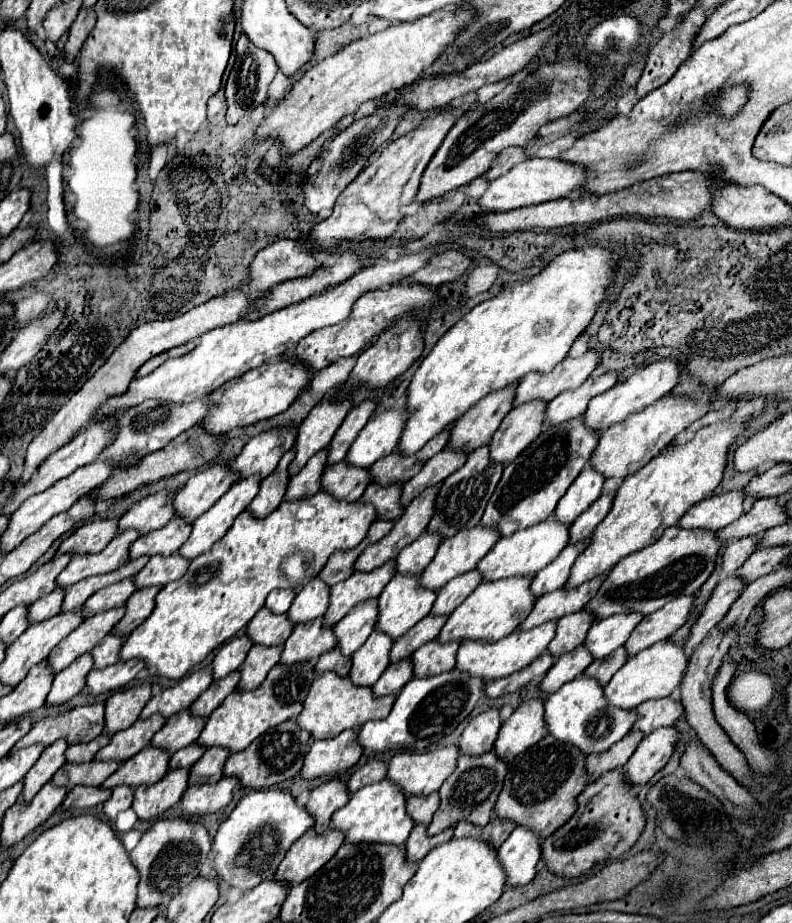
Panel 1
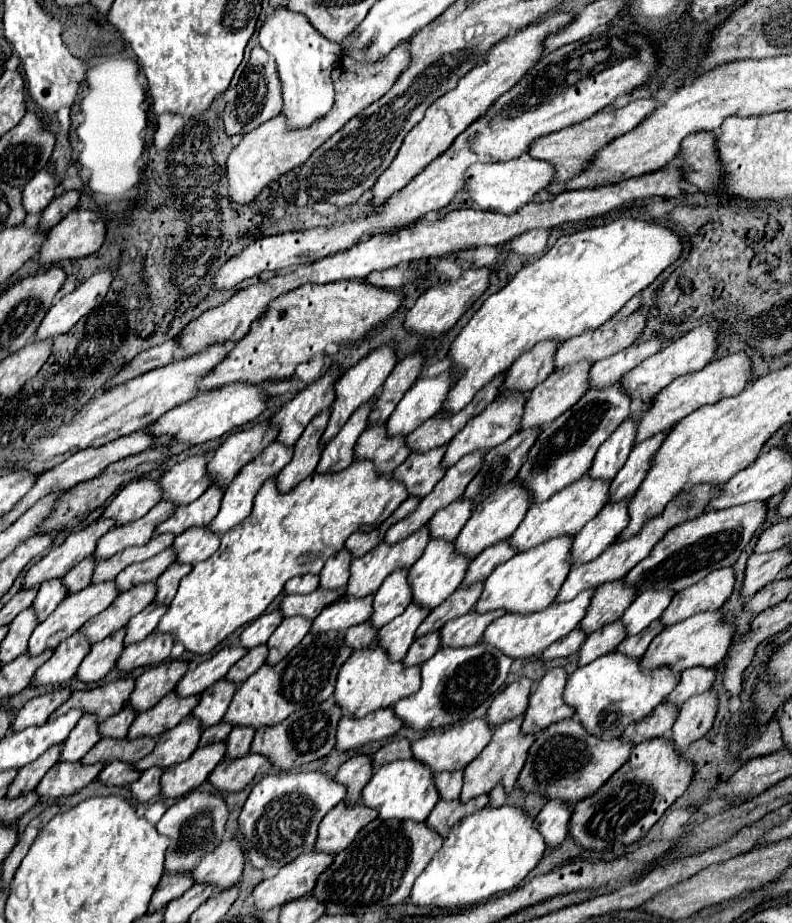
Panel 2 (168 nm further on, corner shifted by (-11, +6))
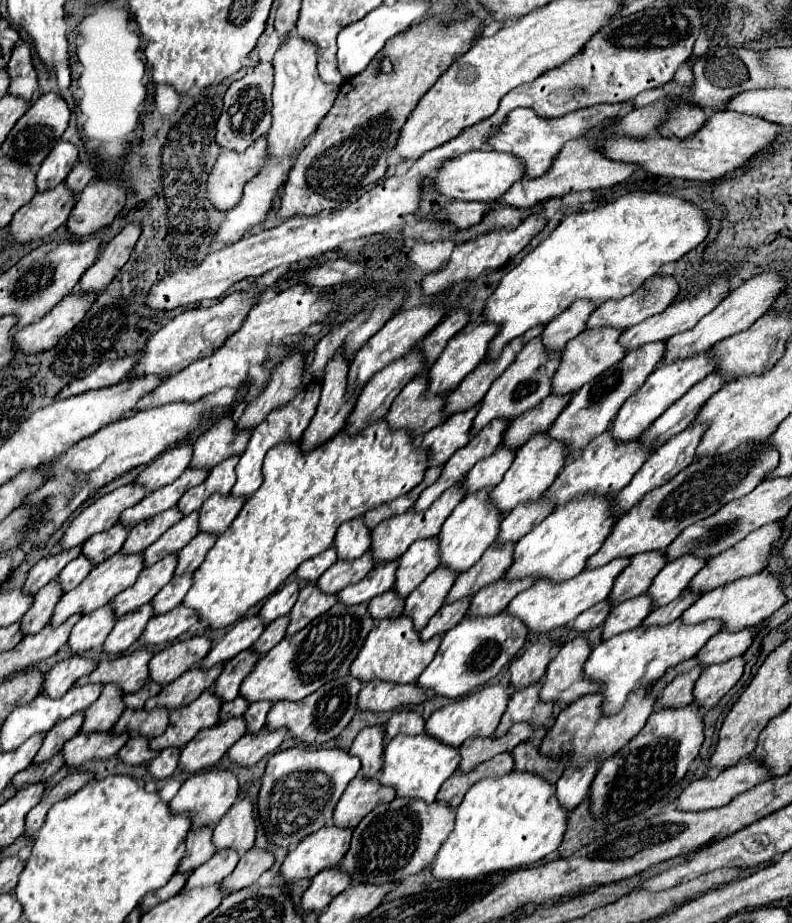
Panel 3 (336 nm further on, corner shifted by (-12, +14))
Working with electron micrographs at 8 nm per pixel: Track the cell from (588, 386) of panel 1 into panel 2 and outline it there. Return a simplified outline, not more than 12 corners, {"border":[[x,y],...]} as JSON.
{"border":[[663,339],[635,343],[593,363],[589,389],[607,389],[663,347]]}

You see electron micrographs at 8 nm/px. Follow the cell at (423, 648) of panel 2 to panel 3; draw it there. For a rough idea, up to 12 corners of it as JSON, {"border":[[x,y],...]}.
{"border":[[472,597],[446,603],[420,631],[422,639],[450,631],[468,611]]}

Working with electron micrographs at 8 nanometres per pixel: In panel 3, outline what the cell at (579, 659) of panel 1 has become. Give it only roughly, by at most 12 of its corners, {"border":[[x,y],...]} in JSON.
{"border":[[642,593],[616,605],[602,639],[642,625],[652,613],[652,597]]}

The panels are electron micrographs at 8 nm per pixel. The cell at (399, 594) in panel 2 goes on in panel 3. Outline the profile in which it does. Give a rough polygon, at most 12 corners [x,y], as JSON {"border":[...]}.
{"border":[[436,537],[400,557],[396,585],[408,597],[440,563]]}

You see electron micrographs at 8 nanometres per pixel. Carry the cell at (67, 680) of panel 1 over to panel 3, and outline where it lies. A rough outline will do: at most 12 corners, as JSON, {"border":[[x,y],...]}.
{"border":[[152,603],[120,617],[104,651],[124,653],[154,617]]}

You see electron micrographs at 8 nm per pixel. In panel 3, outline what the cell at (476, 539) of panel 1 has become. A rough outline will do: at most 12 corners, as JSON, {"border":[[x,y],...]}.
{"border":[[548,431],[518,449],[492,501],[502,513],[540,497],[566,459]]}

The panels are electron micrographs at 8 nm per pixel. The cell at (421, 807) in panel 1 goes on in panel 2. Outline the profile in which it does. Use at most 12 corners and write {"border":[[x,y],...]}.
{"border":[[463,771],[435,773],[439,799],[453,801],[461,793]]}

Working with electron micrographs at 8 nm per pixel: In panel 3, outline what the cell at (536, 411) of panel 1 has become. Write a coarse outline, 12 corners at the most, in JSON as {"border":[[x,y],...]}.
{"border":[[586,329],[564,347],[552,393],[574,393],[626,349],[622,329]]}

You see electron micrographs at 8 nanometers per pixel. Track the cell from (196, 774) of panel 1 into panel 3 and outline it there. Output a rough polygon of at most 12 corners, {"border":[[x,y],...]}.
{"border":[[250,703],[244,719],[248,731],[264,727],[272,703]]}

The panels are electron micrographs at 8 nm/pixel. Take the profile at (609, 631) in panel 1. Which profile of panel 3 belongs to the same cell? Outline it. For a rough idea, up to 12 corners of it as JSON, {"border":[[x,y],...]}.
{"border":[[688,555],[668,561],[648,593],[654,607],[674,601],[708,563]]}

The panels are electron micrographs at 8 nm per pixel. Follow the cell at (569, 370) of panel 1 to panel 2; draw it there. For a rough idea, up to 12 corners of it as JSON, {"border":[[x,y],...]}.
{"border":[[645,311],[565,341],[561,369],[595,363],[627,349],[643,331]]}

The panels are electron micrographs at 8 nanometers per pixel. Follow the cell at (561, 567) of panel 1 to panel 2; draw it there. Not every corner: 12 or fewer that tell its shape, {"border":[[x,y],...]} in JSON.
{"border":[[627,501],[605,505],[577,535],[571,565],[591,561],[627,527]]}

